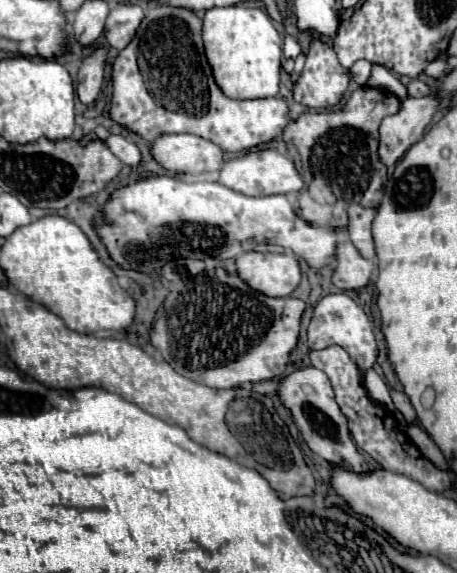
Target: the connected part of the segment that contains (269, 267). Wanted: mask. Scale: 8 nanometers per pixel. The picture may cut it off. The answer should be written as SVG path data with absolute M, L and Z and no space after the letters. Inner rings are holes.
M249 251L235 259L237 275L257 293L287 297L299 285L301 271L295 257L285 253Z

